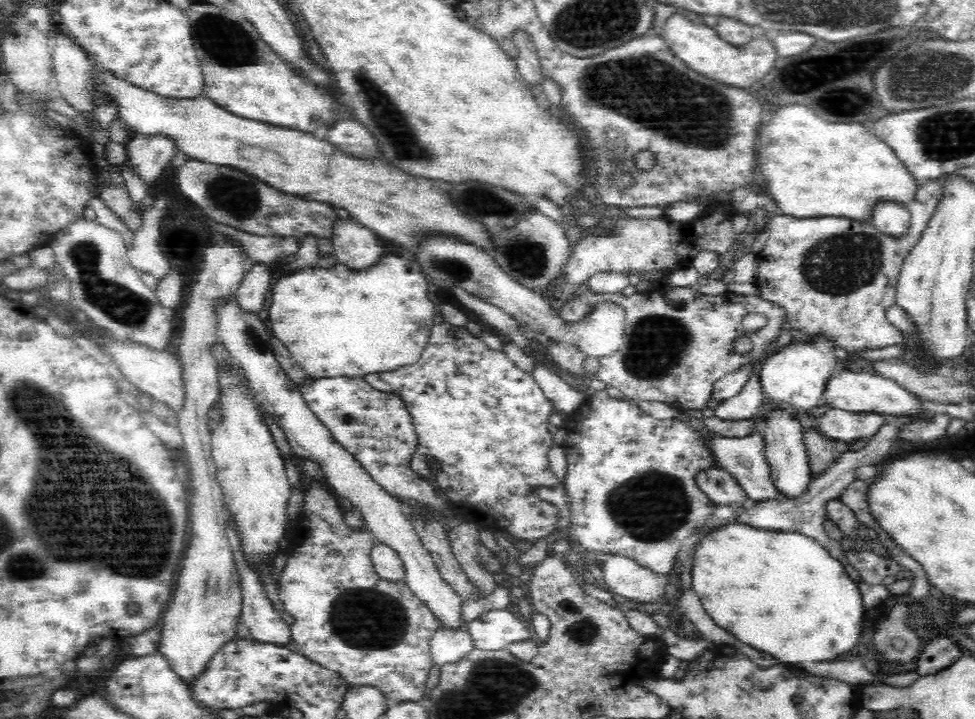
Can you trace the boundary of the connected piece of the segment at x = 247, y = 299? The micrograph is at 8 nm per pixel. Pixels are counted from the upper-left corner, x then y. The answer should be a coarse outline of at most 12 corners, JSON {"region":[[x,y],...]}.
{"region":[[266,263],[252,264],[237,288],[244,311],[258,313],[273,286]]}

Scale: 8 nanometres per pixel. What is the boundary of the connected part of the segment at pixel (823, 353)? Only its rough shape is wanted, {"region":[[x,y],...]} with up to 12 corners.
{"region":[[790,344],[760,372],[778,406],[818,408],[838,358],[834,345]]}

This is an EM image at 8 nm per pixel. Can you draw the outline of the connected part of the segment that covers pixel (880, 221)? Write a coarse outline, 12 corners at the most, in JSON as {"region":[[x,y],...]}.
{"region":[[878,204],[870,222],[900,240],[911,228],[911,211]]}

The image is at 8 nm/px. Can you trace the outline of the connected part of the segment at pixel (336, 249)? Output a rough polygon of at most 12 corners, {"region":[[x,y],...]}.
{"region":[[338,219],[332,229],[337,264],[352,270],[376,266],[386,254],[376,233]]}

